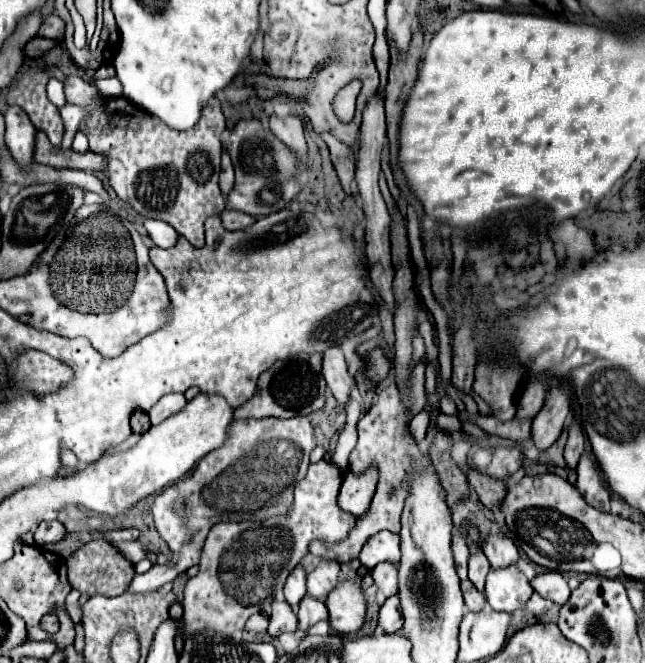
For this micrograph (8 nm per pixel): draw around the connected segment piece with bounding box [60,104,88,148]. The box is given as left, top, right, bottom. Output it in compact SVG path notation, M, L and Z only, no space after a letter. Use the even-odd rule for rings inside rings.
M66 104L64 108L60 108L64 126L66 126L66 134L64 134L64 140L62 140L64 148L72 146L72 140L74 140L74 134L78 130L78 124L82 122L82 118L84 118L86 112L88 112L86 108L80 108L80 106L74 106L74 104Z

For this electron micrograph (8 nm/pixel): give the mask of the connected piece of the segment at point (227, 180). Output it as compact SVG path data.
M224 148L222 150L222 172L220 172L220 190L226 196L232 190L234 184L234 170L232 170L232 162L230 162L230 154Z

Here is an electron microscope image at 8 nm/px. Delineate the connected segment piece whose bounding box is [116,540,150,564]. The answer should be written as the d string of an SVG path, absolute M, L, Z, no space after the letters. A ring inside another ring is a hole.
M138 540L136 542L132 542L132 544L116 544L118 548L120 548L120 552L130 560L130 562L140 562L142 558L146 558L146 554L150 552L144 544L140 544Z

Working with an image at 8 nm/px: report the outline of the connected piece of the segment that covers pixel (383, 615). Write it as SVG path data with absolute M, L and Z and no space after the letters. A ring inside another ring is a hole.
M390 596L384 606L380 608L378 614L378 630L386 634L394 634L402 628L402 618L400 618L400 600L396 596Z

